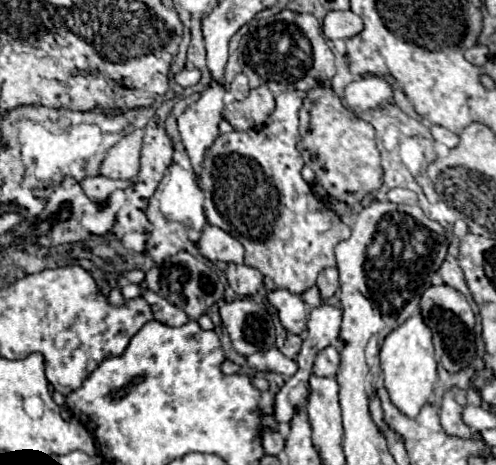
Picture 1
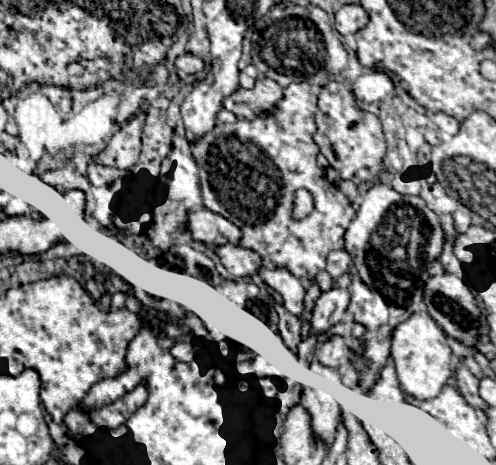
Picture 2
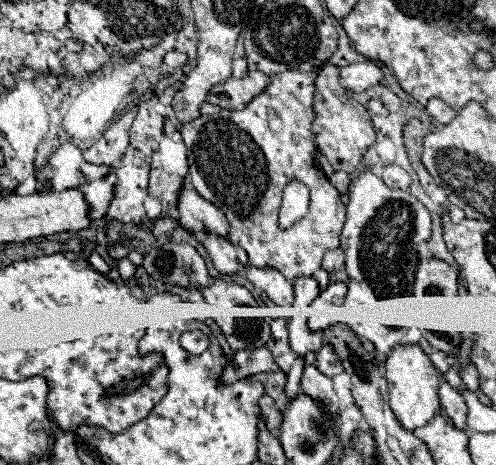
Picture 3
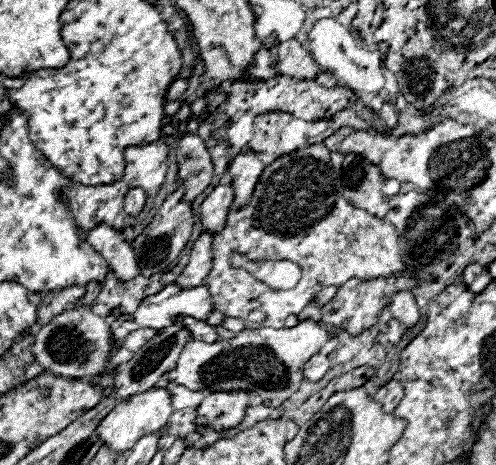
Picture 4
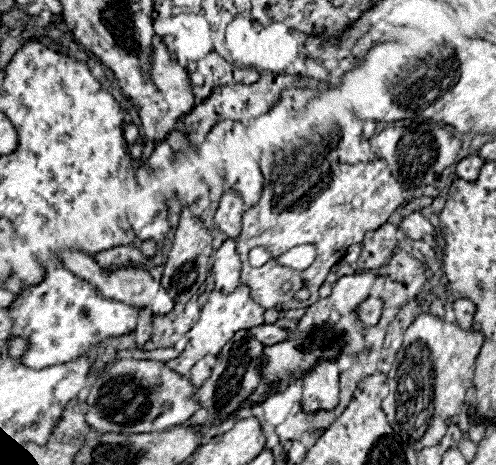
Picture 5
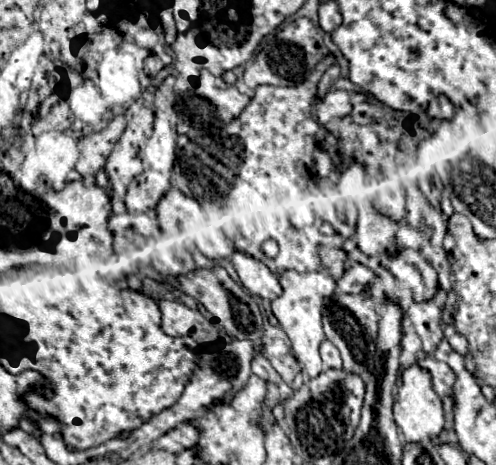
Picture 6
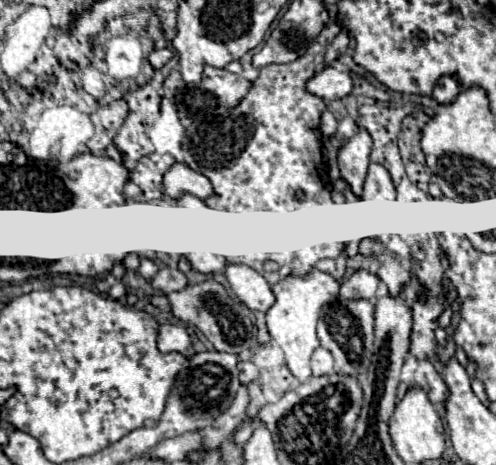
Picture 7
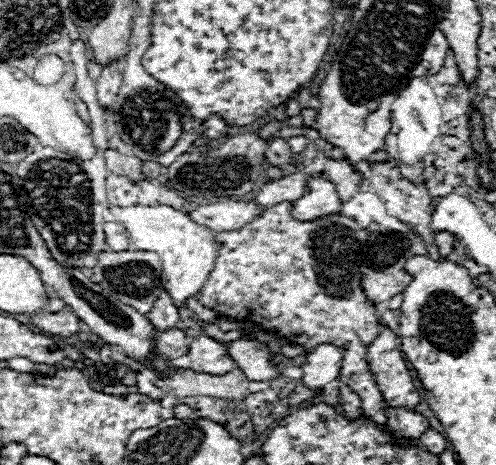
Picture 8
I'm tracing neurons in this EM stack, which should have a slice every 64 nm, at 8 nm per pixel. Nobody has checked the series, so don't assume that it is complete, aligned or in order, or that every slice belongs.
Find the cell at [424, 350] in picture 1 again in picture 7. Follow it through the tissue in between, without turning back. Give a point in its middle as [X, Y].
[416, 430]

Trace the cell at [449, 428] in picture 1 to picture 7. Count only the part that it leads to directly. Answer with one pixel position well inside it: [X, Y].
[427, 377]

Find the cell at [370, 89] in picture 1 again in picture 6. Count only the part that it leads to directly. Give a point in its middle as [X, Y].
[336, 106]

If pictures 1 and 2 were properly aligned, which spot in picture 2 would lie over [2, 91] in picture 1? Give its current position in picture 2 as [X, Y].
[12, 77]

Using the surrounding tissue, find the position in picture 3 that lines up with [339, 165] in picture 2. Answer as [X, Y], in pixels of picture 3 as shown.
[330, 159]

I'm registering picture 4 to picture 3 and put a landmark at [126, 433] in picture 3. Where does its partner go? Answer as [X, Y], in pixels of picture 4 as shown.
[35, 151]

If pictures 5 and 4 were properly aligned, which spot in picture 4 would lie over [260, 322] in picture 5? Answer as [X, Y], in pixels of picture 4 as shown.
[209, 320]

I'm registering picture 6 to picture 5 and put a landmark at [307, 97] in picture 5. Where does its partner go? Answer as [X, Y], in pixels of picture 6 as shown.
[171, 91]

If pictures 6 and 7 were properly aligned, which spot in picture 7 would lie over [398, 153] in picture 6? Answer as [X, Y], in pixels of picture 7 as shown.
[401, 137]

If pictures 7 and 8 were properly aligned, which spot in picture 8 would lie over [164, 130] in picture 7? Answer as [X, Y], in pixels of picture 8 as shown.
[372, 209]

